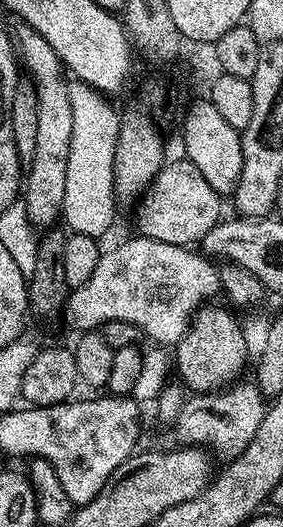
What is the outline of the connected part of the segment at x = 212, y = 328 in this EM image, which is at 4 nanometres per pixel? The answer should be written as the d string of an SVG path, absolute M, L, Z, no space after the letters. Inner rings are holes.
M214 304L202 305L194 313L185 335L174 347L174 367L178 369L179 380L187 390L197 394L213 392L236 381L248 359L248 341L237 319L226 308Z

